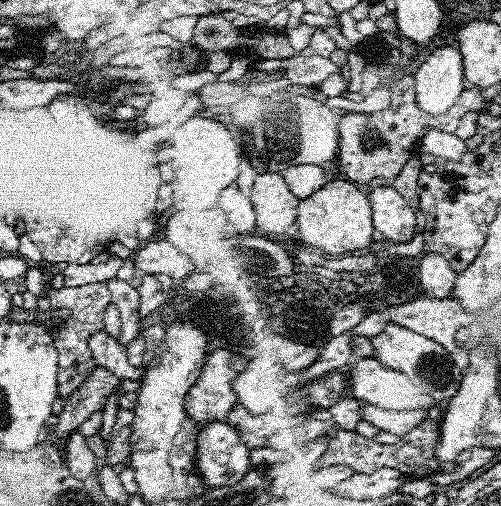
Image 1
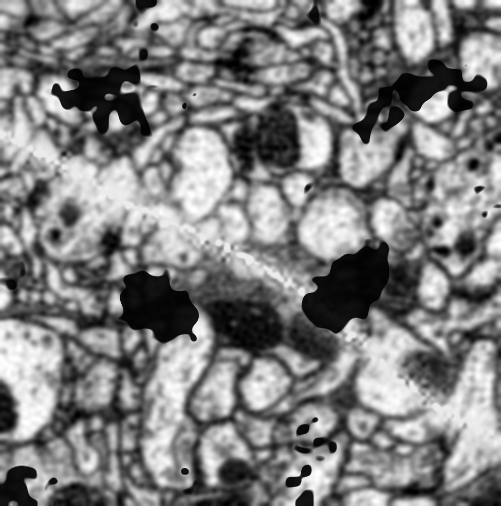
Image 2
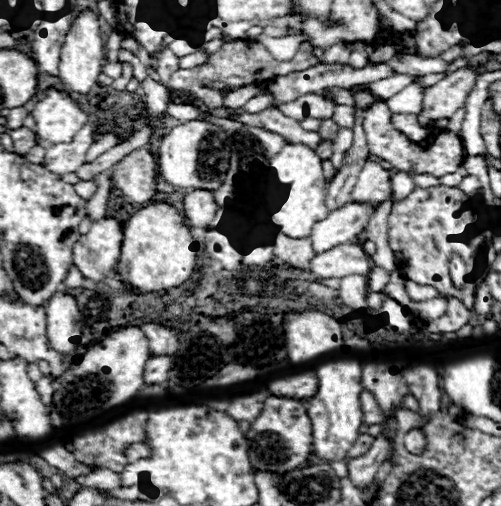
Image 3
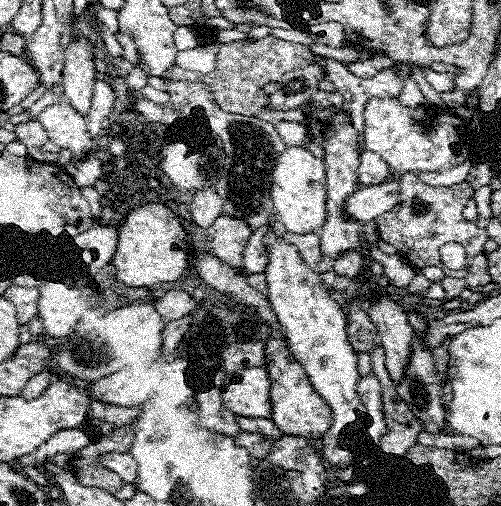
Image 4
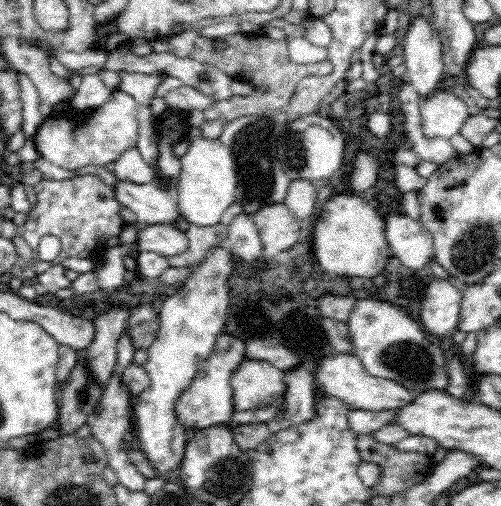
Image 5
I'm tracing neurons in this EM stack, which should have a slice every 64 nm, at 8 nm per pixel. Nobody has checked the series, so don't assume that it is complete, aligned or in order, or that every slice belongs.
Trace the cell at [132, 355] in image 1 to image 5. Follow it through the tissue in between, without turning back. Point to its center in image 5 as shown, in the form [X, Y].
[136, 379]

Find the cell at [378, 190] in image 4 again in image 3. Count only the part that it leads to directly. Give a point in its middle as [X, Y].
[338, 227]

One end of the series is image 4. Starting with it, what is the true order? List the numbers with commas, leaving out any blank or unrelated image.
4, 5, 3, 2, 1

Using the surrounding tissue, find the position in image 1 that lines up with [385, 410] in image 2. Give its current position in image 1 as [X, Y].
[375, 399]

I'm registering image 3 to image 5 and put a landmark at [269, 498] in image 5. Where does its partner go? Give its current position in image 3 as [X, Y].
[228, 477]

